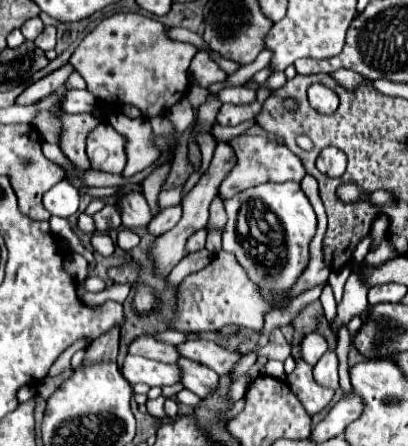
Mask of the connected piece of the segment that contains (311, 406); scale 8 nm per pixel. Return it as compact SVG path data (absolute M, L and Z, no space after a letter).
M300 346L293 347L291 355L296 360L296 368L291 375L287 375L286 383L299 397L299 401L303 403L307 413L313 415L313 413L317 413L329 405L335 391L319 385L313 379L313 367L301 359Z

